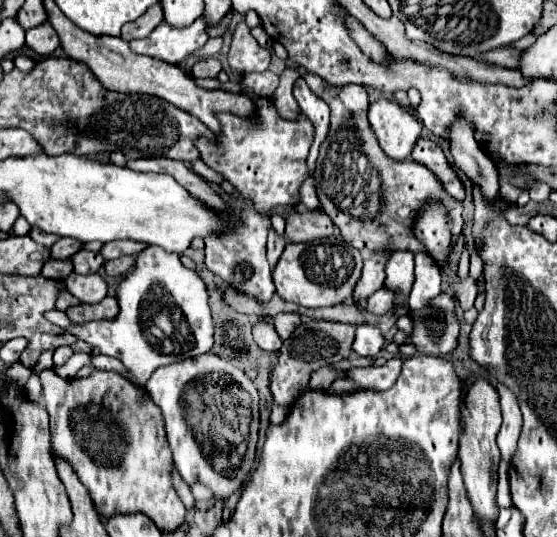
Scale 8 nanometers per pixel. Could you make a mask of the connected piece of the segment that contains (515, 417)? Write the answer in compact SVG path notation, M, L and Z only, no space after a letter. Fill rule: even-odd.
M497 384L497 392L501 398L501 412L503 412L503 426L499 430L497 444L499 444L501 454L501 466L507 470L511 458L517 450L523 417L519 410L519 404L517 404L517 396L507 386Z

